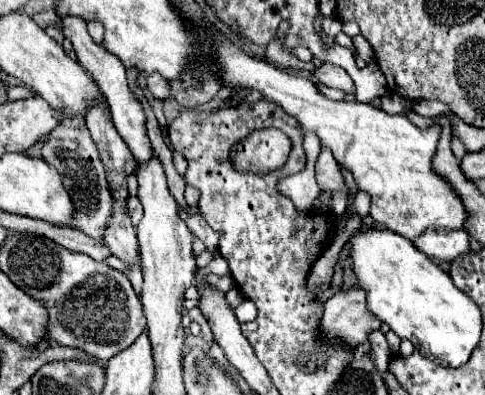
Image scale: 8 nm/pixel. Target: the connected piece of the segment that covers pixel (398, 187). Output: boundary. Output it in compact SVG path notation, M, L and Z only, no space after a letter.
M221 35L221 41L215 51L215 61L219 65L219 73L223 77L223 83L227 89L249 89L249 91L259 91L261 97L275 101L279 107L283 107L285 113L293 115L299 123L301 129L315 131L317 137L321 139L323 147L329 147L335 155L335 159L353 173L357 185L361 191L367 191L371 195L371 217L375 223L385 223L391 231L415 239L423 229L429 227L451 227L451 229L463 229L467 221L467 209L461 203L461 197L455 193L451 183L441 177L433 169L433 155L437 151L437 143L441 139L441 127L431 125L431 127L417 127L413 125L405 115L389 115L377 105L371 103L361 103L361 101L331 101L323 97L315 83L309 77L303 75L293 75L287 71L281 71L273 67L267 61L253 59L245 55L241 49L237 49L225 35Z

